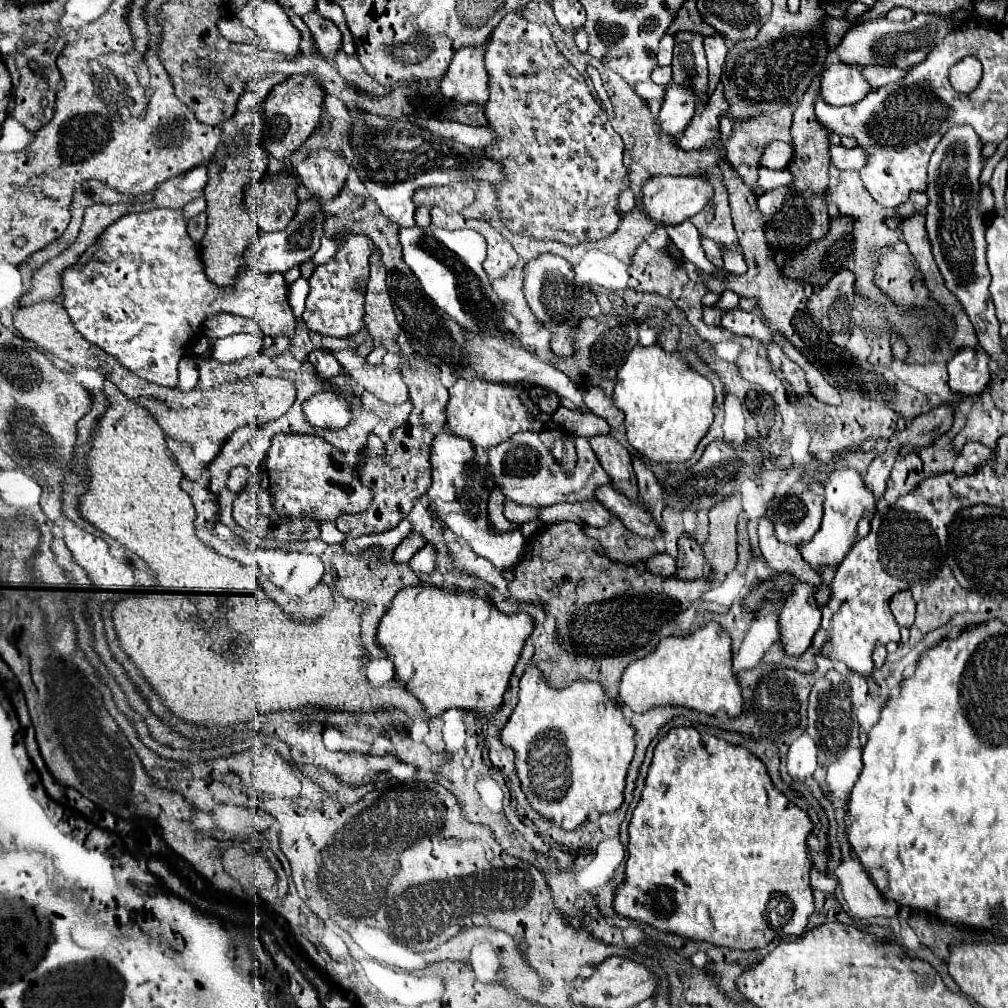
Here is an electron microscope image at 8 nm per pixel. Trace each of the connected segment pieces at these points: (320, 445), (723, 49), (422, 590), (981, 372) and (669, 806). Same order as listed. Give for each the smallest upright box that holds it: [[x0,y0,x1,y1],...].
[[265,435,371,523],[703,35,729,93],[377,585,533,717],[947,349,989,399],[613,727,813,951]]

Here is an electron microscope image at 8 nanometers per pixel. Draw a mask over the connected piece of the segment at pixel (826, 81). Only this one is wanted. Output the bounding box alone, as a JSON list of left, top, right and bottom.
[819,63,869,105]

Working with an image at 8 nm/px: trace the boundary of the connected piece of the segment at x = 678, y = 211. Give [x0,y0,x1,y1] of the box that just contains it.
[641,175,711,227]

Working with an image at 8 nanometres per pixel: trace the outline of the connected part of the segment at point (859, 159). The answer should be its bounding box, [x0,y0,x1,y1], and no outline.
[829,145,865,171]

